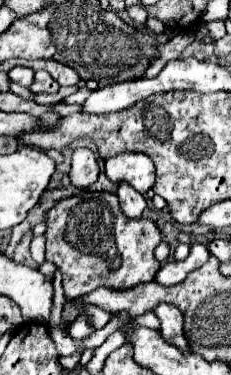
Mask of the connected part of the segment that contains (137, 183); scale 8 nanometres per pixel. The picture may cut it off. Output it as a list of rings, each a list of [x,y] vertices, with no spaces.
[[[124,152],[106,160],[106,176],[114,184],[130,184],[140,194],[154,186],[154,162],[140,152]]]

